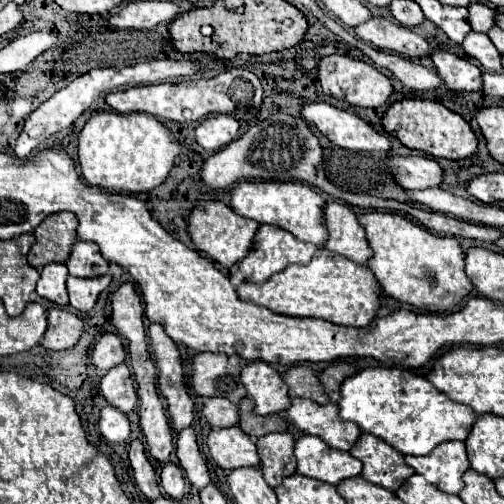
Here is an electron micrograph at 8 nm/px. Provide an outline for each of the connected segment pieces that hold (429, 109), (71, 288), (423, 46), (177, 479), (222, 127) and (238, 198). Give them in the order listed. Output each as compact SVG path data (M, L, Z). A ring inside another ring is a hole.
M400 100L392 104L386 114L382 116L384 130L396 136L404 146L412 150L420 150L434 158L450 158L450 160L462 160L470 158L478 150L478 138L470 124L456 112L448 110L440 102L432 100Z
M68 276L66 286L68 286L68 296L70 296L70 306L88 312L94 308L98 294L110 284L110 276L100 276L100 278L74 278Z
M372 18L360 26L354 28L358 38L364 42L370 42L372 46L380 50L390 50L396 54L402 54L406 58L424 58L432 52L430 44L414 34L406 26L398 26L386 18Z
M166 464L162 468L162 474L160 474L160 480L162 480L162 488L164 492L174 498L174 500L180 500L184 496L184 488L186 488L186 480L184 480L184 474L178 466L174 464Z
M216 114L202 120L196 128L196 142L206 150L220 150L238 138L238 120L234 116Z
M240 182L230 192L230 206L236 214L256 220L258 224L272 224L292 232L298 240L322 246L328 238L324 228L324 196L302 182Z

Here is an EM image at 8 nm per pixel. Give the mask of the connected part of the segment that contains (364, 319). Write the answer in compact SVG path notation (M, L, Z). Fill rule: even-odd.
M318 248L310 264L292 264L276 272L270 280L256 284L244 280L236 288L240 300L264 306L276 314L298 318L322 318L340 326L368 326L378 312L380 288L374 274L364 264L354 264L326 248Z

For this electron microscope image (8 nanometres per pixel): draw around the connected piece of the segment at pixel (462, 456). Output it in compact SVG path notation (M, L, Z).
M442 442L426 456L404 458L416 474L422 474L438 490L458 494L464 486L462 474L470 468L464 442Z

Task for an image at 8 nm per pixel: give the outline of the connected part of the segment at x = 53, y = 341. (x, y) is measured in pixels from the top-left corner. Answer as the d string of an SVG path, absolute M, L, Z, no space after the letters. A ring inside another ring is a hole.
M56 306L48 312L48 330L40 344L48 350L66 350L78 342L82 330L82 320L76 314Z

